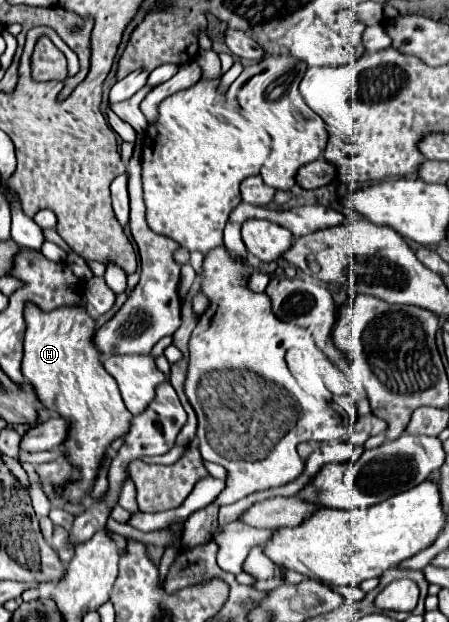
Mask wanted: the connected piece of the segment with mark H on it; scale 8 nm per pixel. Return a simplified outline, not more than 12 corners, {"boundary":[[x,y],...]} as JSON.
{"boundary":[[24,305],[22,373],[70,421],[82,501],[132,413],[84,305]]}

